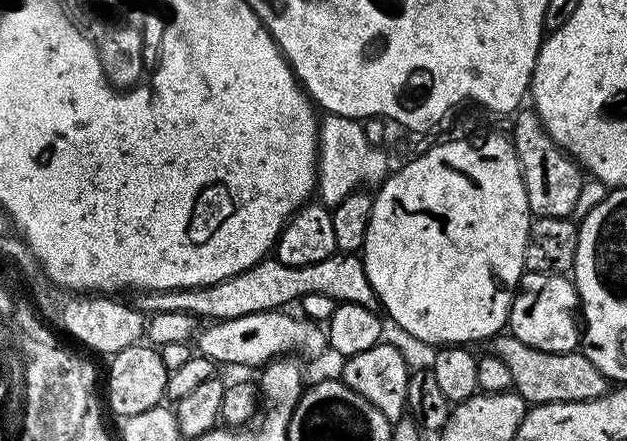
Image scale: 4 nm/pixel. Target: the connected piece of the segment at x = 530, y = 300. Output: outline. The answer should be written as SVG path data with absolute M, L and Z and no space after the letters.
M525 272L512 299L507 328L513 337L538 351L573 352L582 341L575 284L564 275Z

